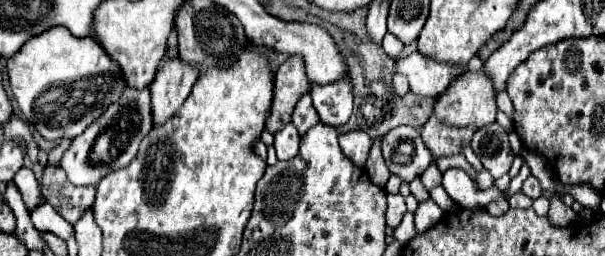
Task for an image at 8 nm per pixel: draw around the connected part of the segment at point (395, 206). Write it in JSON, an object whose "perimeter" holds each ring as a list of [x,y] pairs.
{"perimeter":[[[387,194],[387,212],[385,212],[385,220],[389,228],[397,228],[401,224],[403,214],[407,212],[405,208],[405,200],[401,194]]]}

